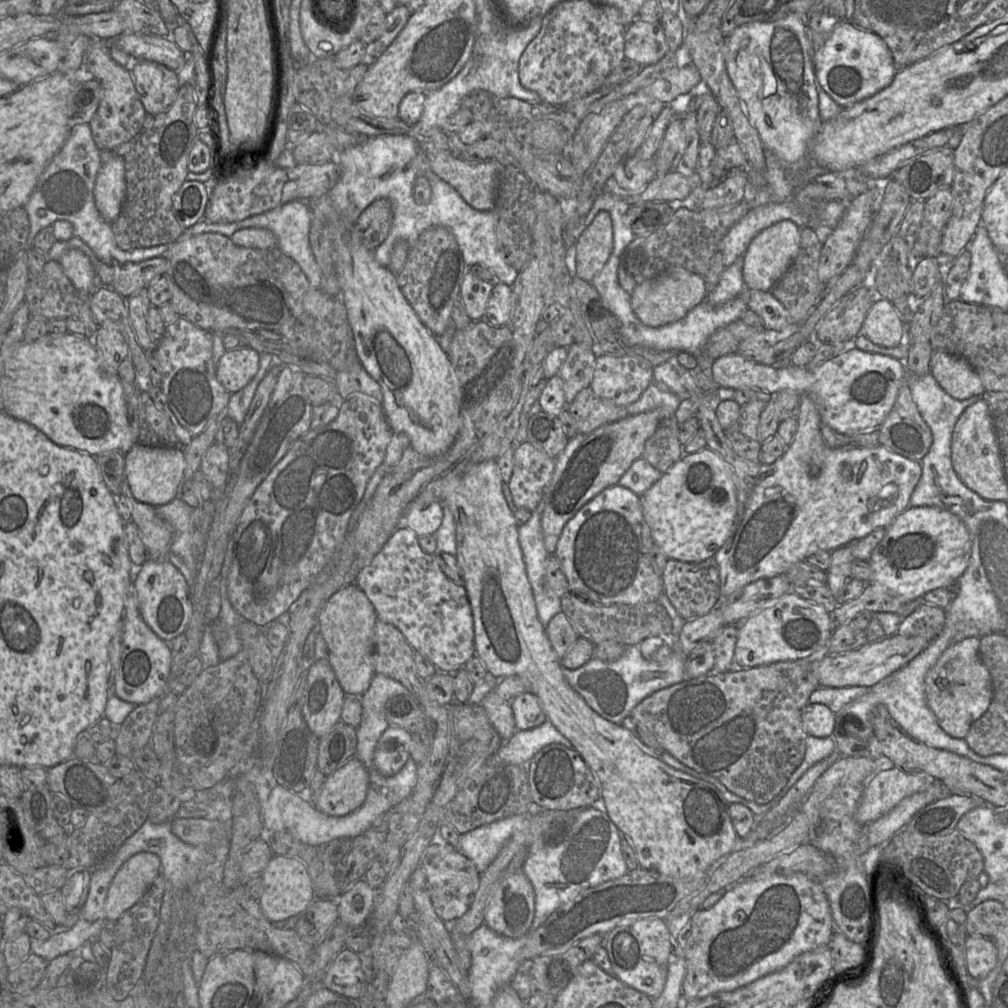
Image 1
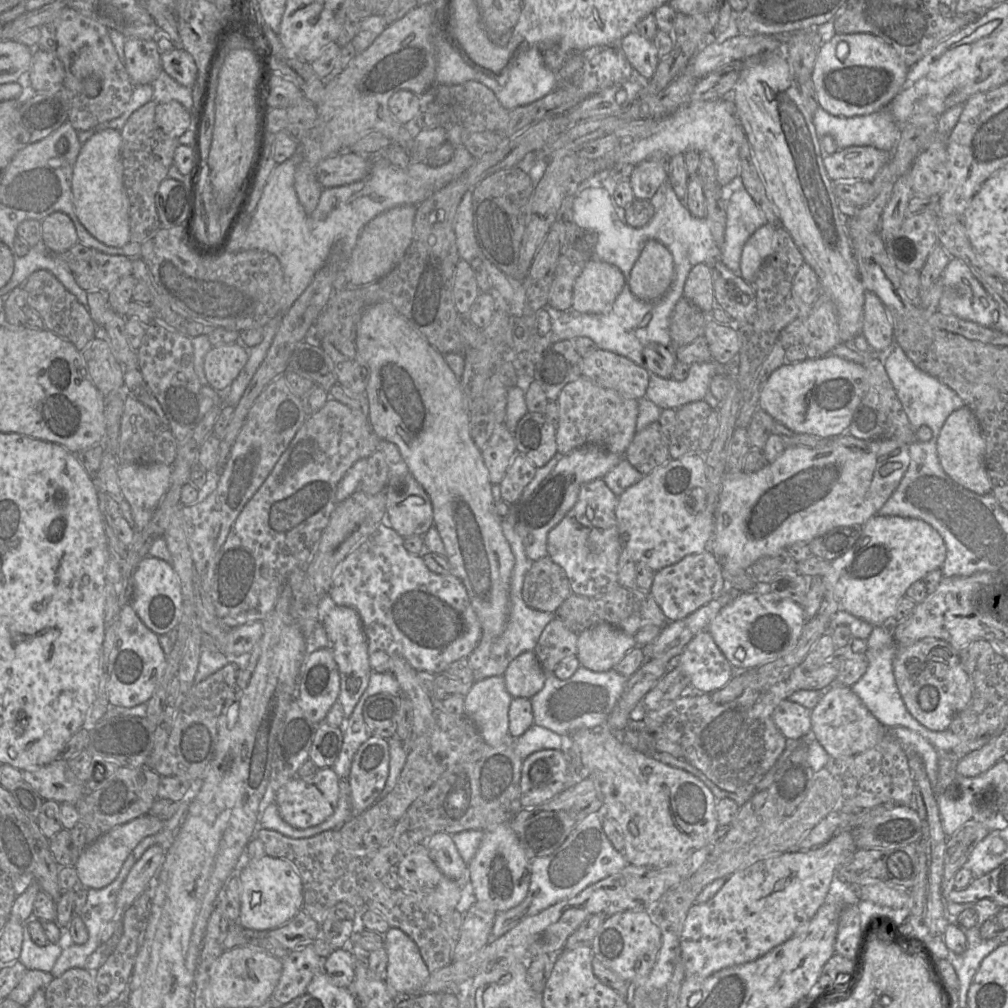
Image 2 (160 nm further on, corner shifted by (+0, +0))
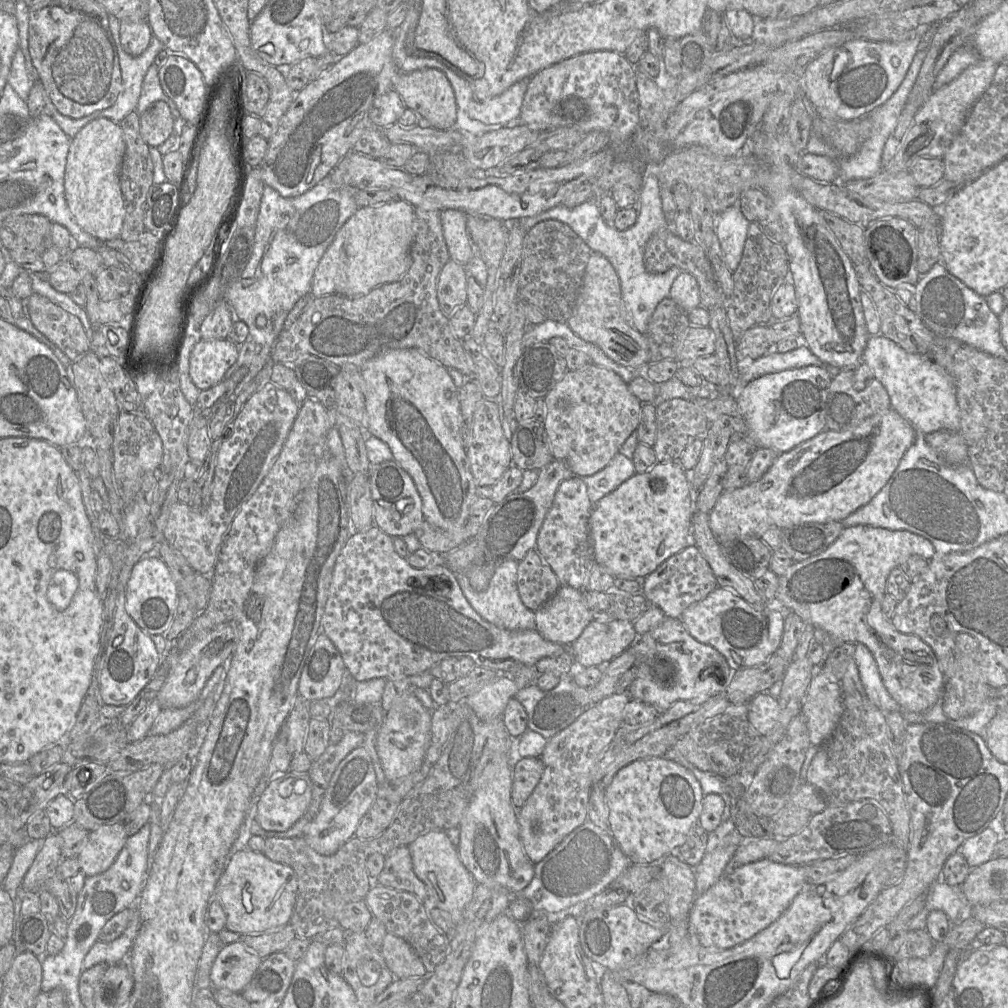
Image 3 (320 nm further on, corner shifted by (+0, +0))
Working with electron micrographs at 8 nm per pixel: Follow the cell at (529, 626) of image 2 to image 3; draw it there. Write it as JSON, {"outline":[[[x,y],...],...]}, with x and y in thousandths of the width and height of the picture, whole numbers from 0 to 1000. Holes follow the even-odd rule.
{"outline":[[[502,556],[497,559],[487,572],[484,582],[476,587],[471,586],[466,581],[460,569],[451,569],[463,596],[479,614],[497,624],[507,626],[530,625],[532,622],[531,607],[525,605],[519,599],[513,583],[514,558],[512,556]]]}

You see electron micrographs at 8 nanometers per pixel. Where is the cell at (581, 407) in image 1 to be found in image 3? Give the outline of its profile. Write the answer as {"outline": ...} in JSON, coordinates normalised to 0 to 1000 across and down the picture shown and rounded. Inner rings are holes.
{"outline":[[[589,360],[572,367],[563,367],[541,392],[540,398],[542,411],[539,419],[548,453],[559,457],[574,473],[585,472],[598,465],[614,448],[620,437],[632,426],[637,403],[637,399],[610,368]]]}

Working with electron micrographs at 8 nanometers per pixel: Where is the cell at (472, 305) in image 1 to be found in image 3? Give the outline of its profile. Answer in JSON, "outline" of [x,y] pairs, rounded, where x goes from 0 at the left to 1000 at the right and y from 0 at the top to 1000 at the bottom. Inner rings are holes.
{"outline":[[[444,258],[435,275],[434,296],[438,309],[444,314],[462,302],[463,269],[460,263]]]}

